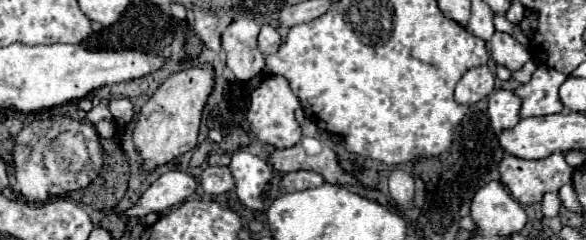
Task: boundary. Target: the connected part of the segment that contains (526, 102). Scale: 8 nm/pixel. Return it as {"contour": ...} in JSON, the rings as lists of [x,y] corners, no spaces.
{"contour":[[[539,66],[531,78],[529,84],[523,84],[515,90],[515,94],[519,94],[523,98],[523,106],[521,106],[521,118],[529,118],[529,116],[545,116],[545,114],[557,114],[563,112],[563,104],[557,96],[559,86],[563,84],[567,76],[547,68],[547,66]]]}

